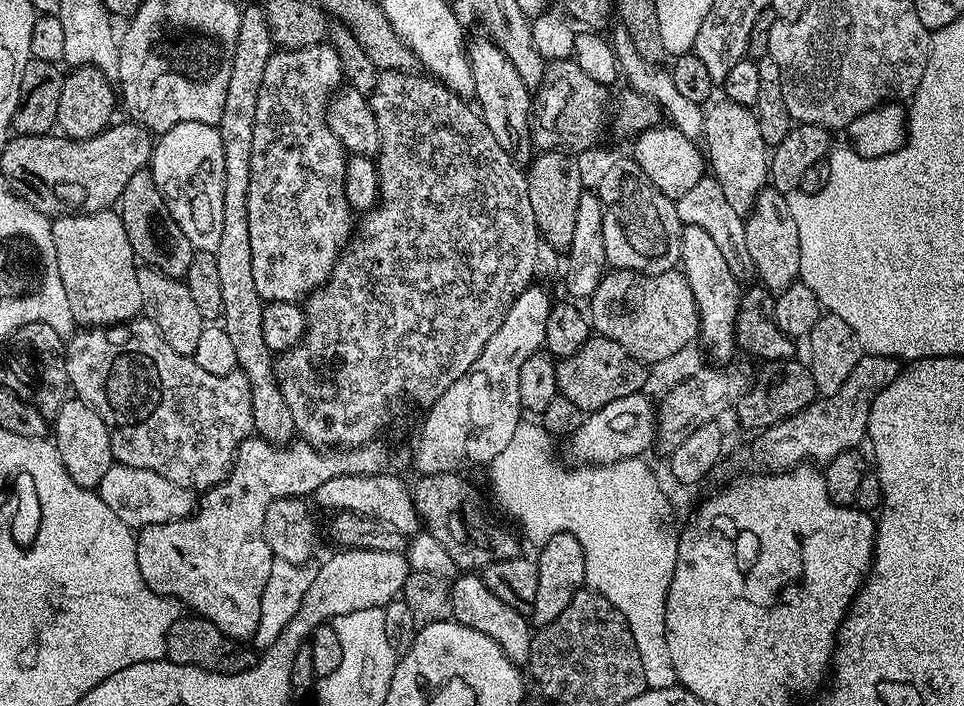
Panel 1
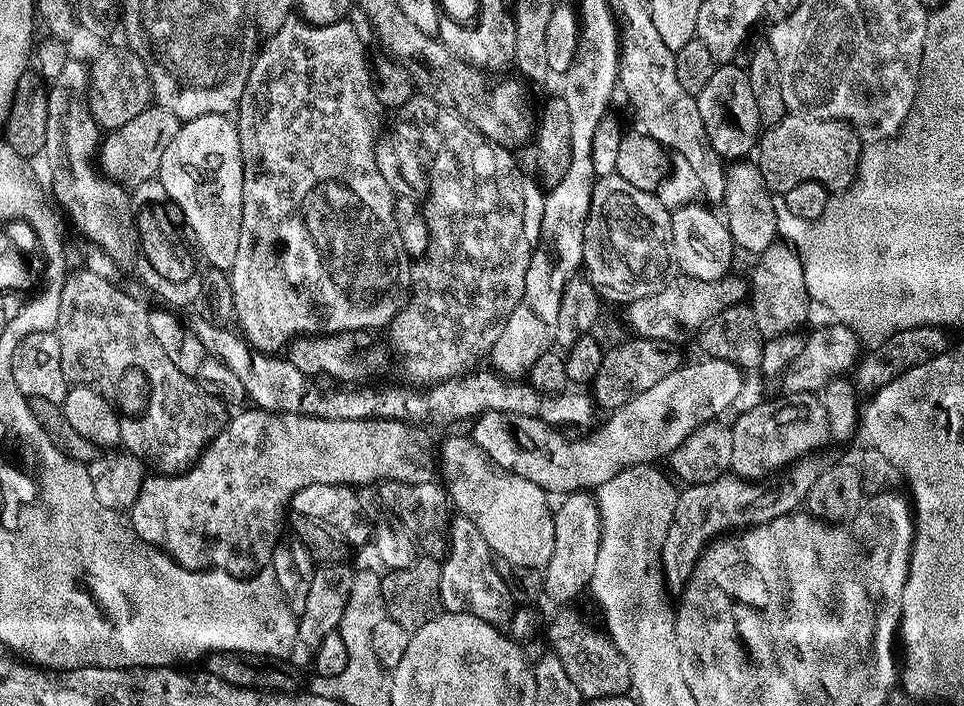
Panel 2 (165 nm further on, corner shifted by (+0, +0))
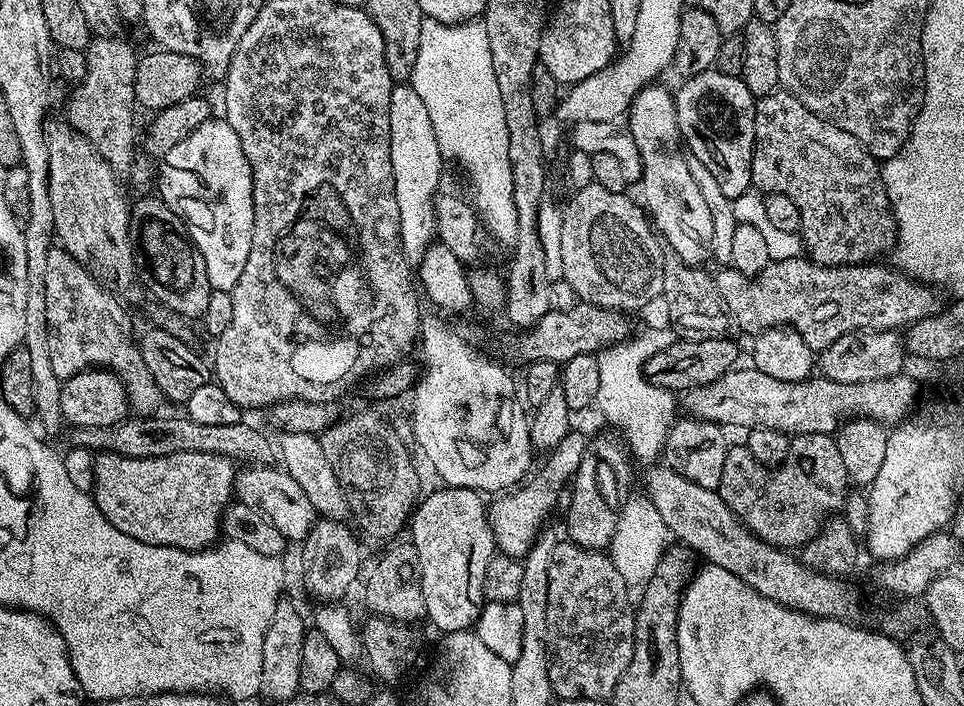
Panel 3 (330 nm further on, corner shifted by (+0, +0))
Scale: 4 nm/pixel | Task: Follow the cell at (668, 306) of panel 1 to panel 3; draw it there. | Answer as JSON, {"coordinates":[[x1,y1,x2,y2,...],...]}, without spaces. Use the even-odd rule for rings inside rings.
{"coordinates":[[791,256,788,260,778,260,769,263,766,270,762,270,756,277,750,277,742,274,737,268,731,266,724,266,715,273,714,279,716,285,720,287,722,298,726,298,728,308,732,311,735,323,740,324,746,331,752,332,751,334,759,334,770,330,771,328,795,328,797,332,802,334,802,338,814,350,823,350,831,346,834,342,838,342,838,338,842,338,851,332,890,332,893,330,907,329,909,324,918,322,927,316,934,316,937,312,941,311,942,303,940,304,941,293,937,289,897,270,895,267,883,268,880,262,869,262,867,264,843,264,837,268,827,268,824,264,816,264,811,258,801,258,800,256]]}

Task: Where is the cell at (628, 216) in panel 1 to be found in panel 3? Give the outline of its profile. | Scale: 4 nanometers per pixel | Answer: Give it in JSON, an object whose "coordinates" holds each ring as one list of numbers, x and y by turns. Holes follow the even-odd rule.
{"coordinates":[[591,183,584,188,575,189,572,201,565,207,562,212,562,266,564,267,563,279,568,280,568,284,577,292,579,299,586,304,597,304,603,308,615,308,617,310,629,310,628,308,644,308,651,300,659,301,664,290,664,270,666,261,664,261,664,252,666,256,666,248,662,243,661,237,654,231,654,225,646,215,645,209,639,203,636,204,624,192,615,192,614,190,606,190,606,186,598,183]]}

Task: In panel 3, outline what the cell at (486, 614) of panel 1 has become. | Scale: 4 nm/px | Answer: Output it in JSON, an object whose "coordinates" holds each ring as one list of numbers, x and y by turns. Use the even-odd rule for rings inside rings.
{"coordinates":[[440,486,437,492,419,501,410,517,410,541,417,550,425,617,440,634,469,631,486,603,486,565,498,549,489,520,489,505,484,500,474,488]]}

